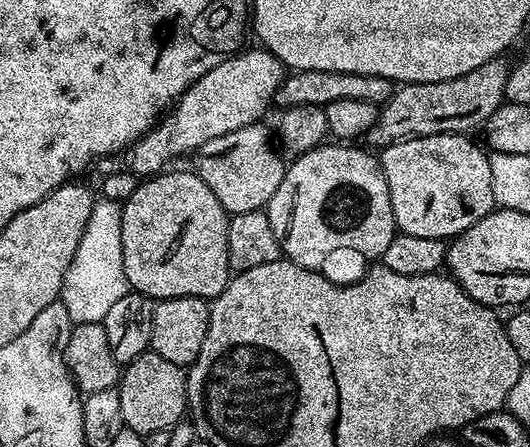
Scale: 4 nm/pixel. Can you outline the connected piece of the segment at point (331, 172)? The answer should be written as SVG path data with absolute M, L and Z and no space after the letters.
M326 143L296 158L293 165L286 168L283 183L279 183L279 191L271 195L267 206L271 231L275 231L275 239L279 239L282 254L299 267L313 269L338 285L357 281L370 263L384 258L391 239L398 232L380 160L374 154L372 157L353 148L357 147L349 143Z

